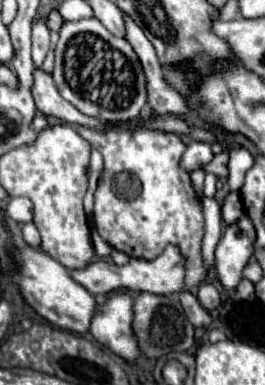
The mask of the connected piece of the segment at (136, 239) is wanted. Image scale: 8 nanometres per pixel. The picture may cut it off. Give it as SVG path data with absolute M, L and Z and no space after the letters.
M88 127L76 129L80 137L90 141L104 157L104 177L98 183L94 195L94 227L100 237L118 251L124 251L130 257L144 257L148 261L156 259L168 245L176 245L184 257L184 285L186 289L196 289L206 279L206 267L202 263L202 237L204 237L204 215L200 199L192 187L190 173L180 167L180 157L186 149L182 139L176 133L160 133L156 129L104 129L94 131Z

